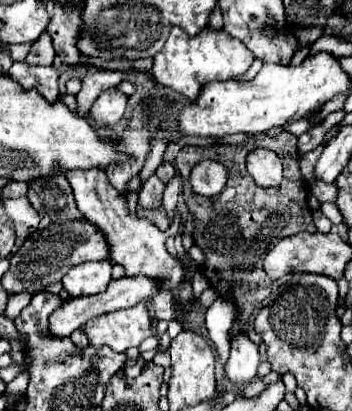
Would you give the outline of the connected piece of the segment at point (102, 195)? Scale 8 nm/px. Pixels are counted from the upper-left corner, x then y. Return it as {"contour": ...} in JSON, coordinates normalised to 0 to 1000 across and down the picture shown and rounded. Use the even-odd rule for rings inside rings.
{"contour":[[[259,409],[259,414],[190,414],[185,433],[196,438],[207,457],[207,477],[219,491],[219,506],[230,521],[281,550],[298,574],[310,579],[315,599],[315,628],[327,642],[344,642],[361,657],[361,672],[384,667],[412,667],[423,676],[457,676],[469,706],[497,706],[514,691],[520,676],[520,647],[503,628],[491,628],[469,608],[469,584],[483,572],[506,567],[506,550],[514,540],[514,523],[503,516],[494,528],[494,543],[469,562],[457,564],[429,535],[401,530],[389,521],[372,521],[361,506],[361,472],[338,472],[304,438],[298,414]]]}

